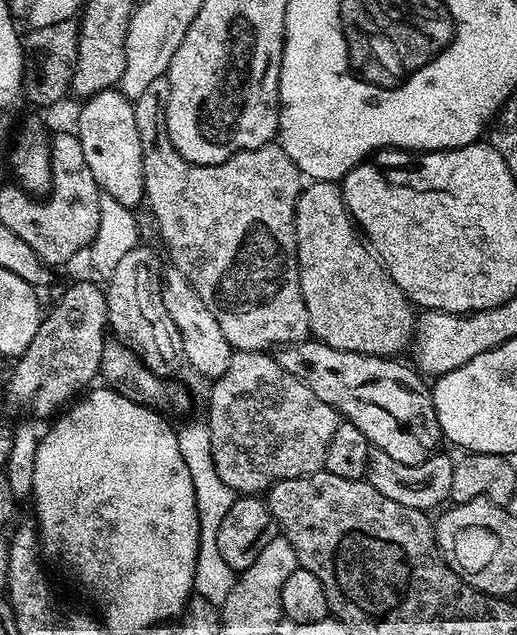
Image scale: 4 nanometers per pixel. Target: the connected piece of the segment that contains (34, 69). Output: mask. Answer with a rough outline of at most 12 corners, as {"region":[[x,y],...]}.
{"region":[[78,19],[31,28],[22,95],[47,108],[68,95]]}

